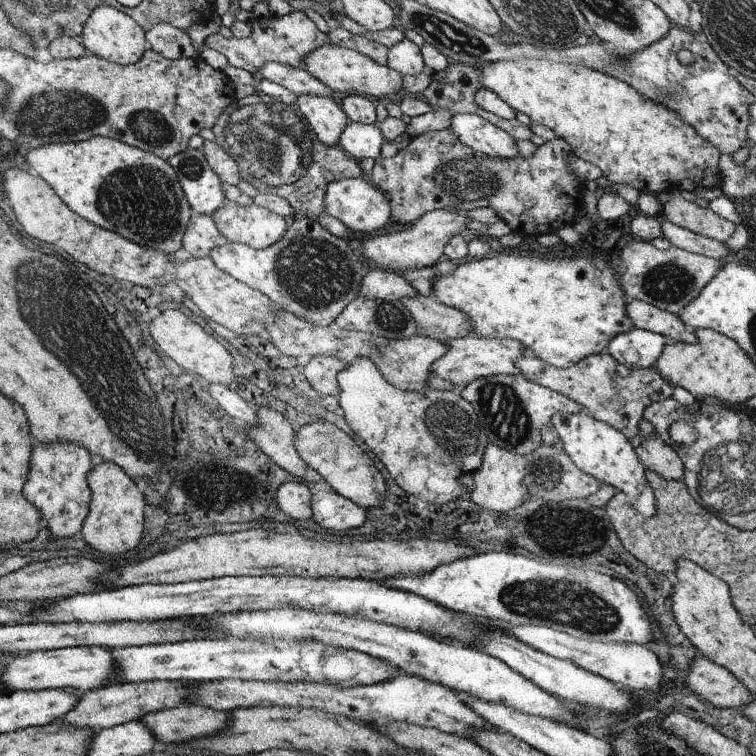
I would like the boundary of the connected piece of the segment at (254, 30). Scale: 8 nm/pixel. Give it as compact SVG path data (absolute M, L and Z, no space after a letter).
M293 10L282 18L253 17L250 25L251 33L246 38L225 38L220 33L214 33L210 34L204 44L224 54L228 64L236 68L244 68L252 75L270 61L304 69L305 59L321 46L329 44L328 36L322 33L304 12L298 10Z

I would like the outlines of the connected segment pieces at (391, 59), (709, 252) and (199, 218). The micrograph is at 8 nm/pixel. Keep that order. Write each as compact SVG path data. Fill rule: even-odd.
M407 38L387 50L387 65L401 75L417 75L426 68L421 48Z
M661 219L661 225L664 238L674 247L713 259L724 258L733 252L726 247L725 242L689 231L668 220Z
M196 213L193 218L183 238L184 250L192 257L208 257L211 250L228 242L210 215Z

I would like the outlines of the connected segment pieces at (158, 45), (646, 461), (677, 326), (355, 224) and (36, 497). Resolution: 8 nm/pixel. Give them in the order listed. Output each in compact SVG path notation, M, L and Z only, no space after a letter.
M158 23L146 32L149 48L165 55L167 59L178 60L182 57L198 58L202 52L196 50L186 31L177 29L168 23Z
M662 437L644 438L635 451L646 469L653 470L667 481L682 480L685 466L673 446Z
M638 299L627 303L627 317L632 319L638 329L662 334L671 342L696 343L697 336L678 315Z
M367 176L334 180L328 186L328 192L325 194L323 212L341 220L349 232L354 234L356 232L358 234L372 234L376 230L382 230L390 220L388 198L368 180Z
M52 442L38 444L34 448L34 458L30 458L30 482L26 482L26 498L34 506L42 506L42 518L46 518L46 527L56 536L74 536L89 516L89 506L92 504L92 492L88 483L88 474L92 468L90 452L74 442Z

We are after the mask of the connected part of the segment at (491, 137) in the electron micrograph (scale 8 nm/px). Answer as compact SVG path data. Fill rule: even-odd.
M455 113L450 128L453 133L477 153L500 159L518 159L516 139L477 114Z

